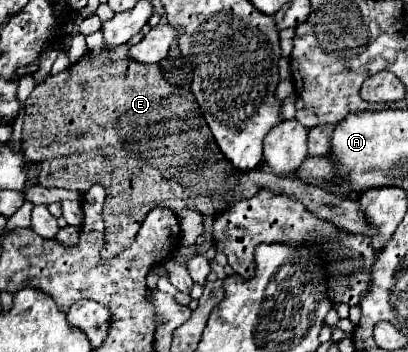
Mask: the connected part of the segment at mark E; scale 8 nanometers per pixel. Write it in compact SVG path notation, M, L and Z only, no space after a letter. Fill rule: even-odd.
M122 44L122 46L116 46L112 50L100 50L100 52L88 52L84 54L76 64L68 66L66 70L54 74L54 76L48 76L46 82L38 84L32 94L28 96L26 100L26 120L24 120L24 128L22 128L22 148L24 148L24 156L28 162L38 162L40 164L40 176L38 176L38 182L40 186L46 186L46 188L68 188L68 190L78 190L78 192L86 192L92 184L102 184L106 186L106 202L104 202L104 224L106 224L106 238L104 238L104 248L102 248L102 258L114 258L118 256L120 252L124 252L136 238L146 214L156 208L156 206L164 206L164 208L170 208L174 212L180 212L182 208L190 208L190 210L196 210L200 214L210 214L214 216L216 212L220 212L224 206L232 204L232 202L238 202L242 198L250 198L254 196L258 190L262 188L268 188L268 190L276 190L276 192L282 192L298 202L304 202L304 206L308 208L308 212L312 212L314 216L318 218L324 218L328 222L332 222L334 226L344 226L344 230L352 232L352 234L372 234L372 228L364 222L364 212L360 210L360 204L358 200L354 198L348 198L348 196L338 196L326 188L320 188L320 186L314 186L314 184L304 184L300 178L292 176L292 178L286 178L286 176L278 176L278 174L272 174L268 168L252 168L252 170L238 170L228 158L224 158L222 150L218 148L214 136L210 134L210 128L196 104L196 98L190 90L178 90L178 88L172 88L162 72L160 72L160 66L158 64L142 64L142 62L136 62L134 58L128 56L128 44Z

